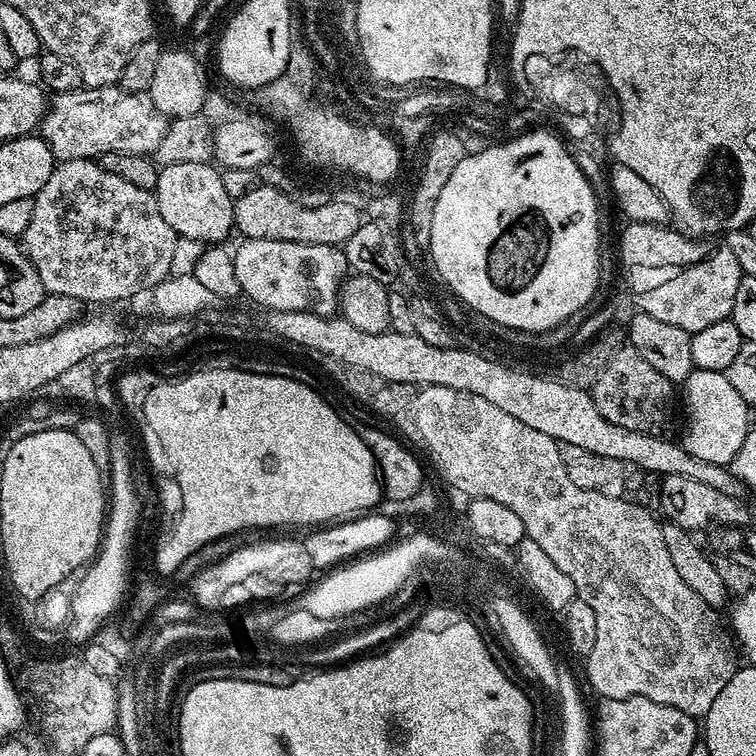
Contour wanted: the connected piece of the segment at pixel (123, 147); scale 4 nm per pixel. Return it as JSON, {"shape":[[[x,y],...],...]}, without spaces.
{"shape":[[[119,86],[111,88],[86,88],[78,92],[61,92],[51,101],[42,121],[42,136],[52,147],[57,161],[96,160],[99,157],[117,152],[118,154],[138,154],[148,156],[155,153],[158,145],[169,132],[169,121],[158,111],[147,95],[126,92]]]}

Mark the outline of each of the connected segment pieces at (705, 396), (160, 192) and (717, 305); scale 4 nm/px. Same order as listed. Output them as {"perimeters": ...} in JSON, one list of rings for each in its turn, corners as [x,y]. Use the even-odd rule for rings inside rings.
{"perimeters":[[[[694,368],[683,382],[682,389],[684,389],[682,398],[690,401],[690,412],[692,412],[692,422],[694,422],[694,438],[688,438],[688,444],[683,448],[684,451],[700,461],[711,464],[723,464],[725,466],[732,464],[738,452],[743,448],[745,440],[750,436],[750,430],[748,430],[749,405],[734,390],[734,386],[723,372],[702,371]]],[[[189,158],[181,164],[163,165],[160,168],[160,177],[154,195],[158,202],[158,210],[162,210],[162,218],[166,218],[166,222],[170,222],[170,226],[176,231],[177,237],[194,238],[201,240],[206,246],[216,246],[224,242],[228,235],[233,235],[234,200],[226,192],[221,173],[211,163]]],[[[728,246],[721,247],[697,264],[661,275],[656,284],[641,291],[644,293],[640,296],[639,311],[689,334],[701,332],[706,330],[706,326],[714,326],[729,319],[742,275],[737,253],[734,251],[728,256],[731,250],[733,249]]]]}

